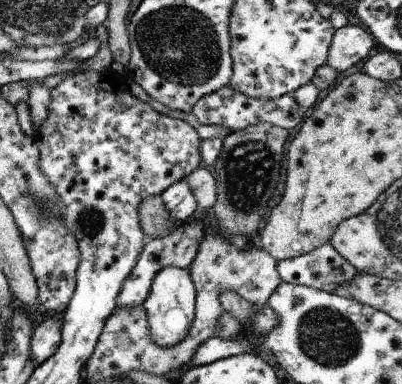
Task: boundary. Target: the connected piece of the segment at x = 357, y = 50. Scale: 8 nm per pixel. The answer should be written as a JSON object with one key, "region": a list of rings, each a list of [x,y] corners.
{"region":[[[350,22],[337,31],[329,52],[330,66],[334,67],[340,76],[344,75],[346,69],[356,67],[356,63],[366,59],[372,47],[374,47],[374,39],[364,31],[364,28]]]}

